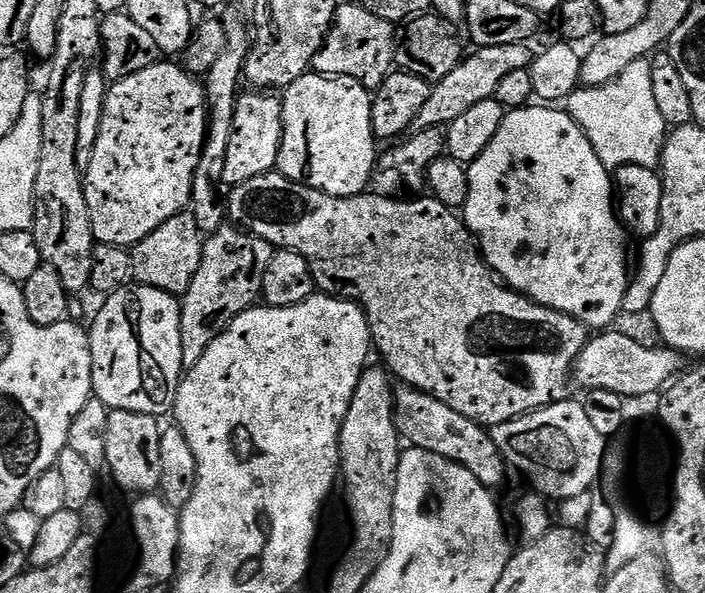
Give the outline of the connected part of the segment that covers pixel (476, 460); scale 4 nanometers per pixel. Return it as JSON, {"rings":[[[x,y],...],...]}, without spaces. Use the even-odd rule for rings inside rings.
{"rings":[[[400,386],[395,389],[396,401],[396,429],[409,445],[425,448],[427,452],[438,454],[442,458],[461,464],[478,482],[482,482],[489,490],[496,487],[504,480],[506,465],[504,456],[492,440],[491,431],[485,425],[475,424],[466,414],[458,414],[430,394],[420,392],[417,388]]]}

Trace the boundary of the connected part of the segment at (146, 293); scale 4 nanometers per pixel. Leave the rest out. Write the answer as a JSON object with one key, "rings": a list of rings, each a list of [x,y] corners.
{"rings":[[[135,282],[119,288],[117,292],[107,293],[103,300],[104,305],[97,310],[88,333],[95,399],[102,401],[109,410],[130,410],[157,418],[163,417],[163,412],[171,413],[186,371],[182,362],[181,301],[168,292]]]}

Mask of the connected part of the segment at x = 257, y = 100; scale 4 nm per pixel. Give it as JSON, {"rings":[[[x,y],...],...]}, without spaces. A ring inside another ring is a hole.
{"rings":[[[248,90],[237,95],[234,110],[234,130],[230,130],[230,146],[226,150],[226,174],[224,183],[235,186],[242,182],[250,182],[250,178],[258,178],[258,174],[266,174],[276,168],[280,143],[284,137],[284,102],[279,95],[268,90]]]}

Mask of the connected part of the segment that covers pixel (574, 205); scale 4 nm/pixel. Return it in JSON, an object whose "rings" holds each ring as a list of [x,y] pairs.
{"rings":[[[525,106],[505,111],[502,126],[498,126],[498,134],[494,134],[494,142],[482,150],[482,154],[475,162],[467,165],[468,170],[468,197],[462,205],[462,219],[468,225],[485,264],[496,273],[497,277],[509,288],[528,296],[536,304],[547,308],[558,309],[567,316],[581,320],[590,330],[604,330],[617,322],[616,315],[621,315],[624,307],[624,295],[628,289],[630,279],[630,264],[628,268],[628,248],[624,245],[625,225],[622,223],[617,205],[614,203],[614,180],[610,170],[594,154],[594,146],[586,138],[586,134],[569,116],[567,111],[556,106]]]}

